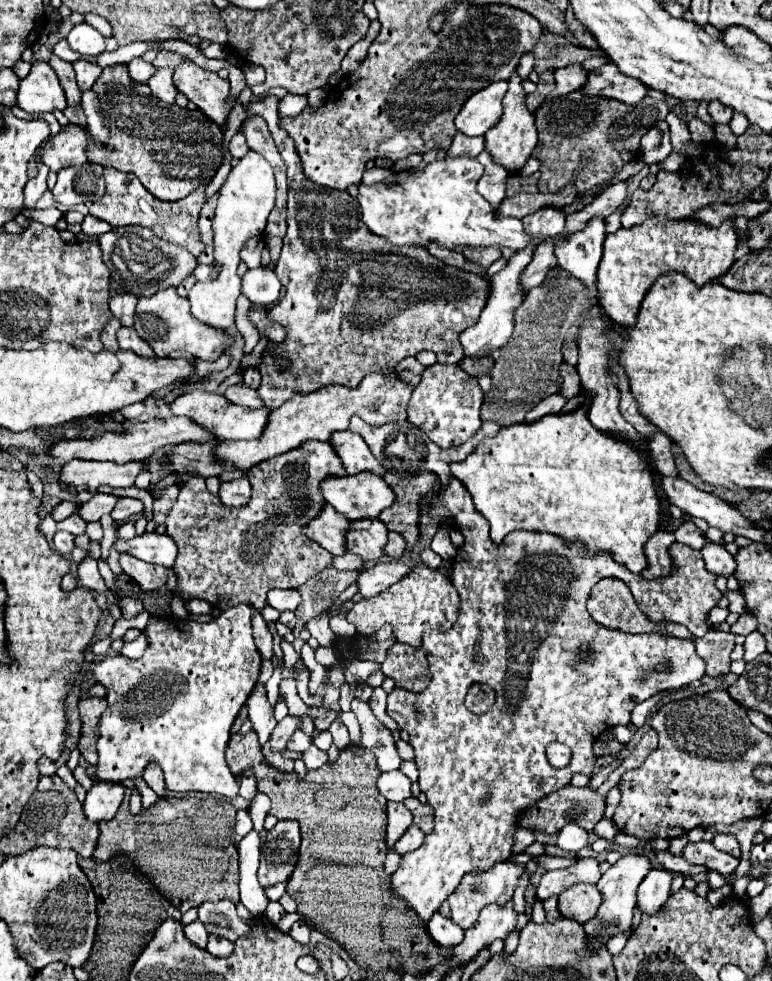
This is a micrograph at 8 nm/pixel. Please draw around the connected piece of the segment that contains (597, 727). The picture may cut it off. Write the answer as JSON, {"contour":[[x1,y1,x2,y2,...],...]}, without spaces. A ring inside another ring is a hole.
{"contour":[[450,478,446,488,433,491,428,506,434,524,448,520,464,536,464,544,458,548,452,562,452,584,462,598,460,616,452,630,444,634,426,632,422,638,422,650,430,660,432,674,428,688,420,694,408,694,406,690,394,688,388,694,388,716,410,734,416,766,420,770,418,782,428,804,434,808,432,834,424,838,424,844,418,850,402,856,400,868,392,874,390,882,392,896,402,898,406,908,414,910,424,926,466,874,490,870,496,862,510,858,512,838,518,830,516,822,522,808,564,788,574,774,592,774,596,764,592,746,602,732,616,724,628,724,632,708,650,696,704,678,704,660,696,654,694,640,710,630,706,616,722,598,716,590,716,576,704,568,700,550,692,550,684,544,672,544,670,548,670,554,678,564,674,576,644,580,640,574,632,574,622,564,614,562,610,554,590,558,582,548,582,558,562,558,544,552,540,550,542,534,536,532,514,530,502,544,494,544,488,536,488,522,476,512,472,498,456,478],[602,578,622,578,648,620,678,622,692,632,692,638,682,640,672,634,622,634,598,626,588,616,586,600,592,586],[658,664,668,664,664,674,656,672],[472,684,490,684,496,692,494,706,480,716,464,706,464,696],[550,742,562,742,572,748,568,766,550,766,546,758,546,746],[484,794,492,796,482,804,480,798]]}

